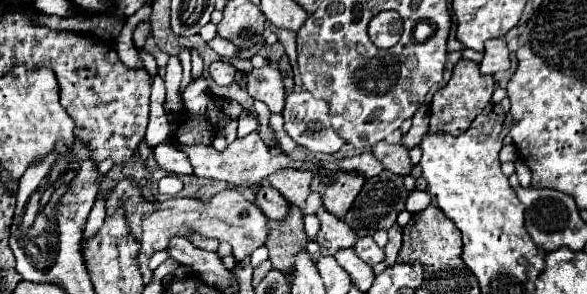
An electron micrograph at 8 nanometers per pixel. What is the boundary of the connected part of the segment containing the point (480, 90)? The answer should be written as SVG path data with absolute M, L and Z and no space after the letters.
M460 60L454 66L450 82L432 96L432 102L430 102L430 130L432 132L448 132L448 134L458 136L484 110L484 106L492 98L492 92L494 92L494 78L482 74L478 70L476 62Z

